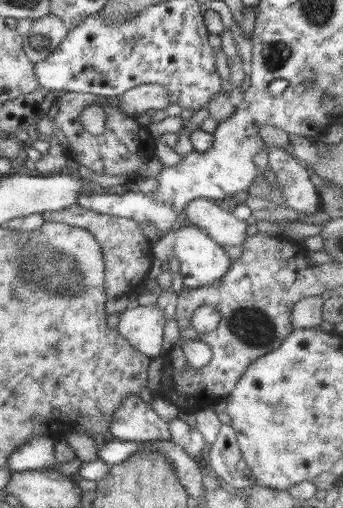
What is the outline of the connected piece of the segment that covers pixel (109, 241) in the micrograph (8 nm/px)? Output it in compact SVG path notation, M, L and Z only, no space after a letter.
M76 204L61 211L51 211L42 215L45 221L64 223L72 227L88 230L101 248L104 261L104 289L108 297L137 294L138 289L148 279L152 255L152 243L141 233L140 227L132 219L123 219L112 215L101 215L88 211Z

